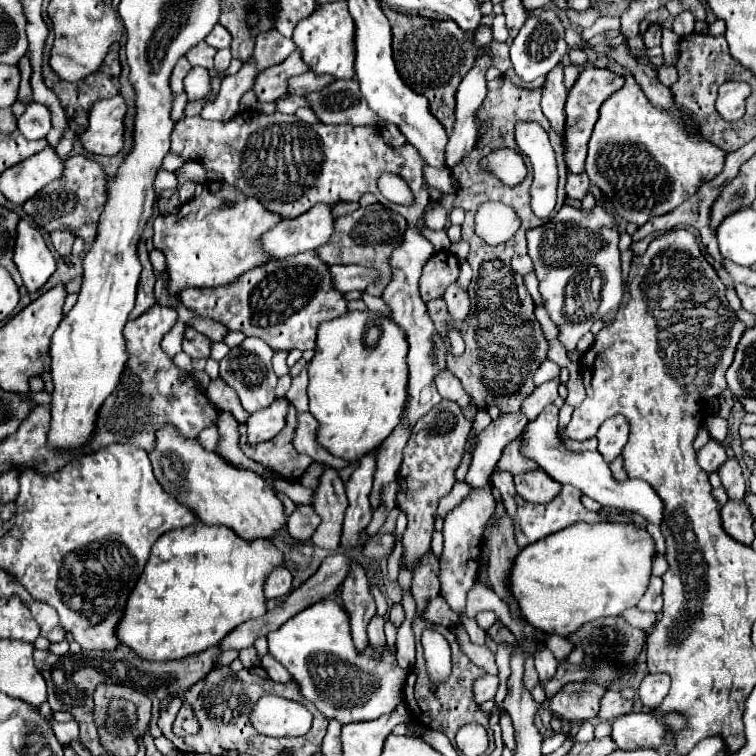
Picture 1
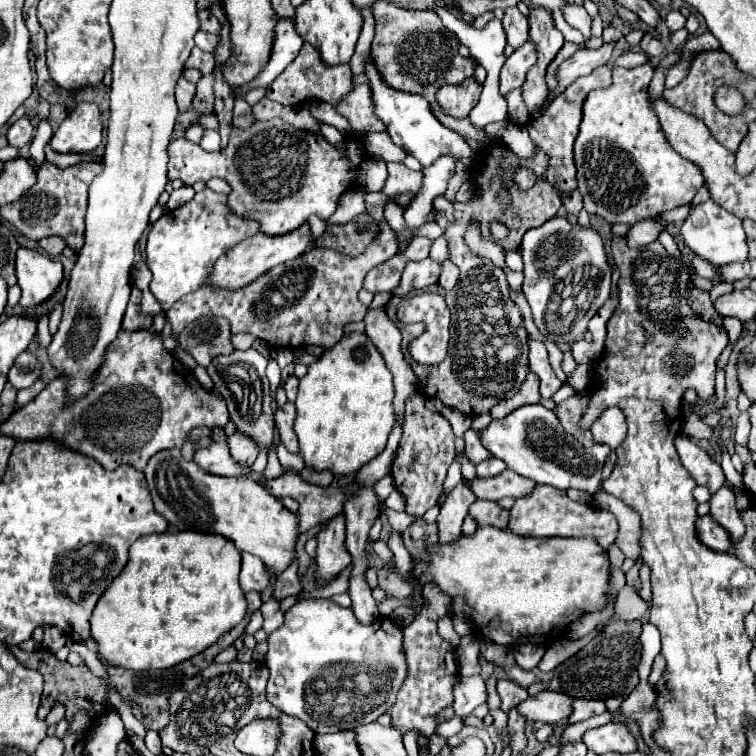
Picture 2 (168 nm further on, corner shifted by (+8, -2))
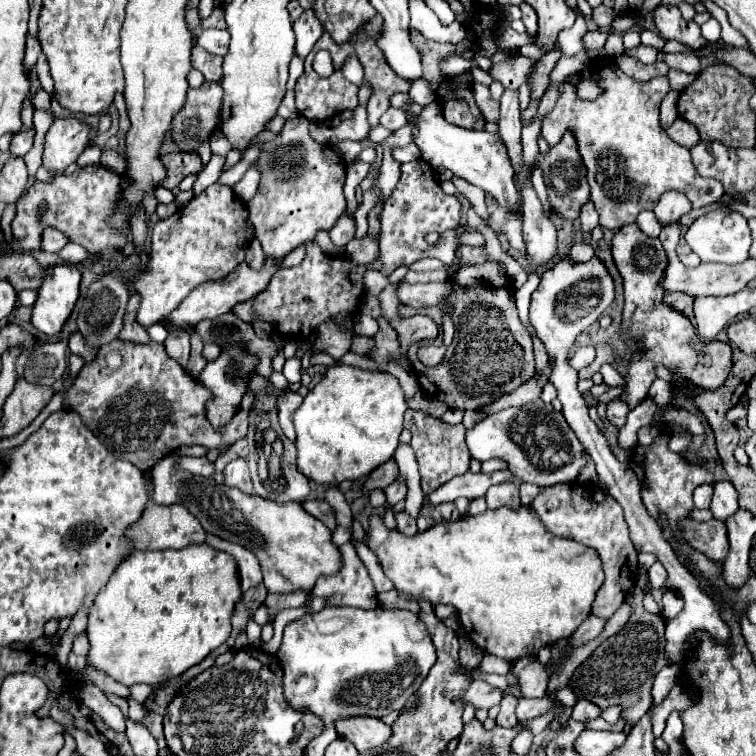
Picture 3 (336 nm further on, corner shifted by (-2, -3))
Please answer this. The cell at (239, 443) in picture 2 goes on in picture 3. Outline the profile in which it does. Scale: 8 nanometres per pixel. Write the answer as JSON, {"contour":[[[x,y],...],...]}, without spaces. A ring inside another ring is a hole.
{"contour":[[[242,458],[232,460],[224,468],[224,484],[228,484],[230,488],[240,488],[244,494],[252,494],[254,492],[250,476],[248,476],[248,464],[246,464],[246,460],[242,460]]]}

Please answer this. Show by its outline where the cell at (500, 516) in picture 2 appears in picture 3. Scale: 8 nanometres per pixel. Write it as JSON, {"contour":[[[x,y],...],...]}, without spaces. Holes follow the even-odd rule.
{"contour":[[[496,484],[486,492],[486,502],[488,508],[500,508],[504,504],[508,504],[510,508],[518,508],[520,506],[520,492],[518,492],[518,484]]]}

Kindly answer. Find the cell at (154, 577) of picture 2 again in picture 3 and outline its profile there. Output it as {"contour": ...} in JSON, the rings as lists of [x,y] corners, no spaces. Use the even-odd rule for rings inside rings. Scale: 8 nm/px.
{"contour":[[[198,544],[198,546],[186,546],[180,550],[154,550],[154,552],[134,552],[130,558],[126,558],[120,568],[116,568],[116,572],[112,574],[112,578],[108,580],[108,584],[96,594],[94,604],[90,608],[88,614],[88,642],[90,642],[90,652],[88,652],[88,664],[94,666],[96,670],[102,670],[104,674],[108,674],[110,678],[114,678],[116,682],[124,684],[124,686],[132,686],[132,684],[160,684],[166,682],[170,678],[180,676],[182,672],[186,672],[188,668],[192,668],[194,664],[202,662],[214,648],[218,648],[220,644],[226,642],[226,638],[230,636],[230,614],[234,604],[240,600],[240,580],[238,580],[238,572],[236,572],[236,562],[232,560],[232,556],[226,556],[226,552],[214,550],[208,544]]]}

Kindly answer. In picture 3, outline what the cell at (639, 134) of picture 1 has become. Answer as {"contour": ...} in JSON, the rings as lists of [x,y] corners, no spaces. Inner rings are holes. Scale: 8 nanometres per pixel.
{"contour":[[[598,60],[596,64],[602,94],[588,102],[576,96],[576,86],[560,82],[556,106],[542,120],[542,136],[554,146],[558,134],[574,134],[578,152],[588,170],[588,184],[592,202],[600,214],[600,226],[618,230],[636,222],[638,212],[654,210],[666,190],[684,192],[694,208],[718,202],[724,194],[722,184],[714,178],[700,176],[690,152],[670,140],[660,128],[660,102],[670,90],[668,78],[658,76],[648,82],[636,82],[612,62]]]}

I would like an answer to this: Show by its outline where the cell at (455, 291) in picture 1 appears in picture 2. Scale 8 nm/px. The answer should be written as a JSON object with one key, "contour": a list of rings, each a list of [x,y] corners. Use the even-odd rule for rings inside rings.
{"contour":[[[452,261],[442,263],[442,275],[440,275],[438,285],[440,285],[444,291],[452,291],[454,285],[456,285],[456,281],[458,281],[458,267],[456,267]]]}

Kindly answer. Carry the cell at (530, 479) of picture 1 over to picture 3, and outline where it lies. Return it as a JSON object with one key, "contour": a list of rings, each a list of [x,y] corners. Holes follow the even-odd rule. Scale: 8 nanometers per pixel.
{"contour":[[[508,470],[506,472],[492,472],[492,474],[466,472],[462,476],[456,476],[452,480],[448,480],[448,484],[442,484],[434,492],[430,492],[426,496],[426,502],[442,504],[442,502],[452,502],[460,496],[466,496],[466,498],[474,500],[474,498],[484,496],[490,486],[500,484],[500,482],[512,482],[512,480],[514,480],[514,476]]]}

